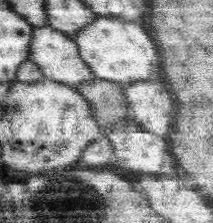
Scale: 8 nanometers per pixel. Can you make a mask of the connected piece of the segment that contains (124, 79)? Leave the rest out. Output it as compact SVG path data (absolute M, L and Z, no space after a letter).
M99 17L92 25L73 36L81 56L99 79L128 86L137 81L157 80L161 74L161 58L147 30L137 22L123 22L115 17Z

